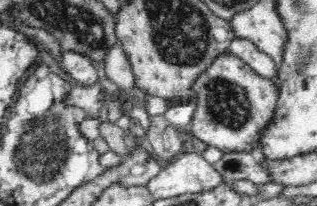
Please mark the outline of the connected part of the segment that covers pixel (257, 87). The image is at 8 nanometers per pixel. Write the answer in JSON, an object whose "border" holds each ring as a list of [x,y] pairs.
{"border":[[[223,53],[213,64],[197,76],[195,91],[196,108],[189,132],[224,153],[256,151],[261,131],[271,122],[278,101],[278,81],[267,79],[255,72],[238,56]]]}

